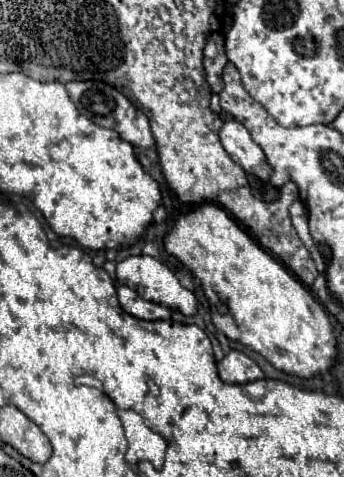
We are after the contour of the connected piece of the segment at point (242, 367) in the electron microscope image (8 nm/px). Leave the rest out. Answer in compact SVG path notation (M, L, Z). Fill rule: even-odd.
M232 349L222 361L218 361L218 375L224 383L230 385L242 385L264 379L264 371L258 367L258 363L236 349Z

